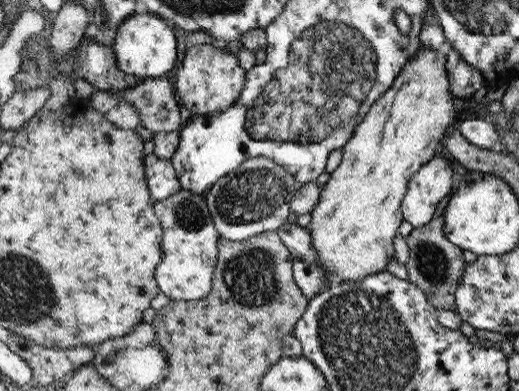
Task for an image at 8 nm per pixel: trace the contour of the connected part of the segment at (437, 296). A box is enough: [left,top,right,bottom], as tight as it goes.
[406,207,465,310]

